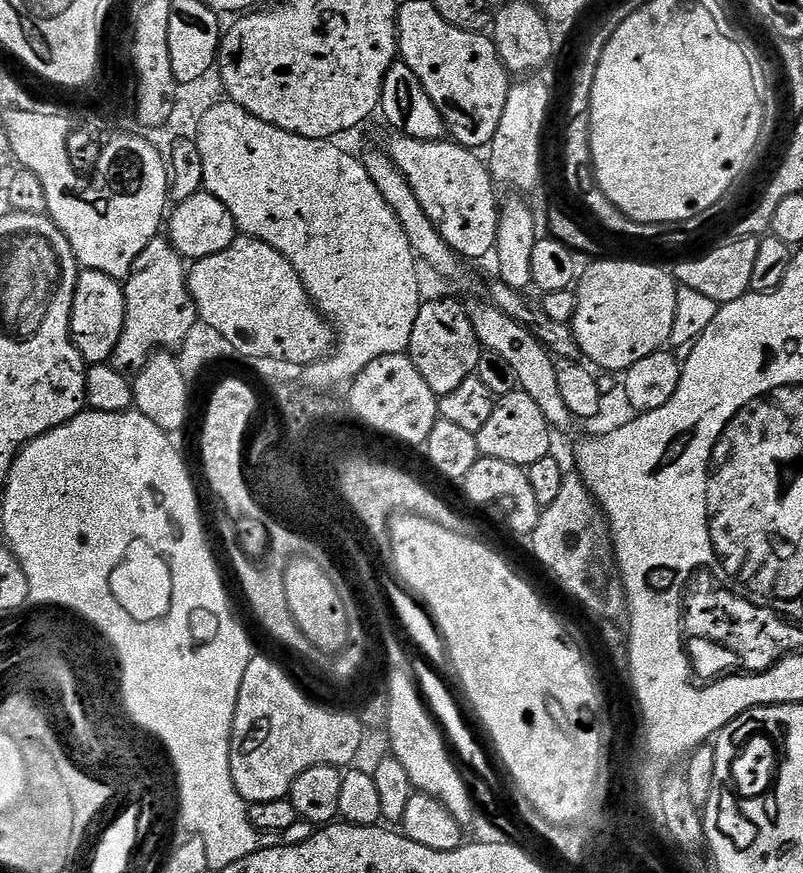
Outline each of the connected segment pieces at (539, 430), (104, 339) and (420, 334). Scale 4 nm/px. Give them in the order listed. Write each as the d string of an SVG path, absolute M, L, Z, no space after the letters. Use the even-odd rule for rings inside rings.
M521 390L499 397L494 406L494 414L490 414L486 426L482 426L482 430L475 434L481 456L498 458L498 462L510 462L525 470L538 462L538 458L546 458L553 451L553 429L549 427L538 403Z
M81 271L76 278L74 302L72 303L72 343L75 344L85 365L107 364L114 354L114 346L118 346L118 338L122 338L124 319L126 318L126 302L124 286L121 281L110 278L101 272Z
M425 299L421 303L414 322L414 334L410 334L407 355L412 357L414 366L418 366L418 374L426 378L436 397L450 394L450 390L458 390L461 382L473 376L481 351L469 309L465 305L460 305L456 300Z

